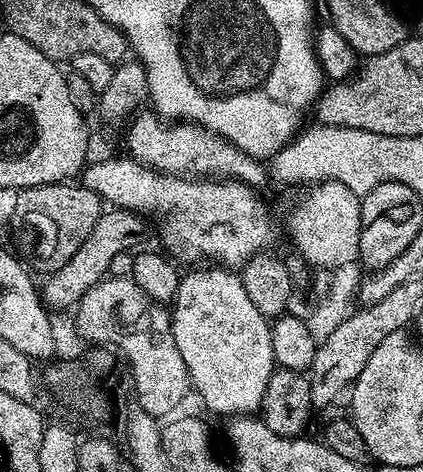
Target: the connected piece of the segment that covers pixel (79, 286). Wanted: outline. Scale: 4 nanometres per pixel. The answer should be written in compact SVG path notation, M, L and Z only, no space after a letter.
M105 209L100 215L98 224L94 224L94 232L90 232L90 236L86 236L82 248L78 248L78 252L74 252L74 256L70 256L70 260L66 260L66 264L62 268L58 268L53 274L47 275L43 279L43 305L53 311L55 311L54 309L62 310L66 306L75 307L85 292L106 277L110 268L110 260L114 260L114 256L118 256L118 252L128 250L131 247L132 238L143 236L144 225L146 225L145 219L132 210Z

